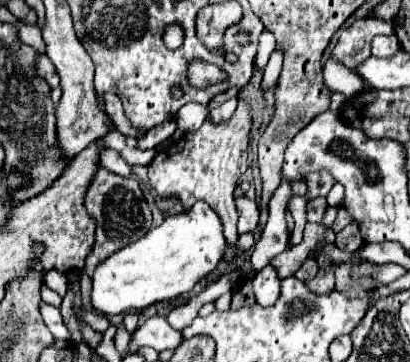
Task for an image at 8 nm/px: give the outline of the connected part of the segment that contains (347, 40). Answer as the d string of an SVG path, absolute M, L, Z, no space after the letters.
M362 18L354 22L354 26L346 28L340 34L340 40L336 48L332 50L332 58L344 64L350 72L358 74L358 66L368 60L370 56L370 42L378 34L394 34L394 28L390 22L374 20L374 18Z

